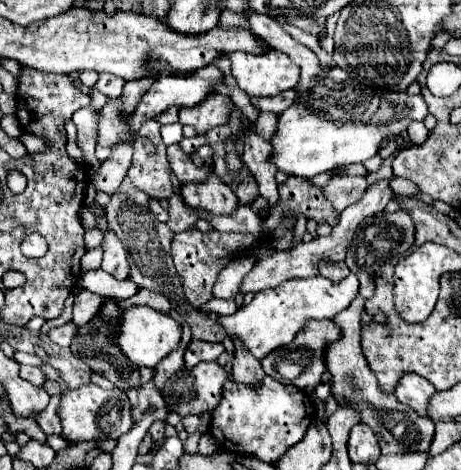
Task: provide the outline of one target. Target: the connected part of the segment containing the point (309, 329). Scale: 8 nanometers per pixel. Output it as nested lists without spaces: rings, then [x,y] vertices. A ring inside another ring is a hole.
[[[326,319],[326,321],[310,321],[310,325],[306,325],[306,329],[302,329],[302,333],[298,333],[298,337],[294,337],[294,341],[292,341],[288,347],[276,349],[276,351],[270,353],[268,357],[264,357],[264,359],[262,359],[262,367],[264,367],[266,375],[270,375],[270,377],[274,377],[274,379],[278,379],[278,381],[288,383],[288,379],[278,373],[278,361],[288,359],[288,361],[292,361],[292,363],[298,363],[298,365],[302,367],[302,373],[300,373],[296,379],[290,379],[290,383],[296,385],[296,387],[300,387],[304,393],[310,393],[310,391],[314,391],[314,387],[320,383],[320,377],[322,377],[322,373],[326,371],[326,367],[322,365],[322,349],[324,349],[330,341],[336,341],[338,337],[340,337],[340,333],[338,333],[338,327],[334,325],[334,321],[330,321],[330,319]]]

